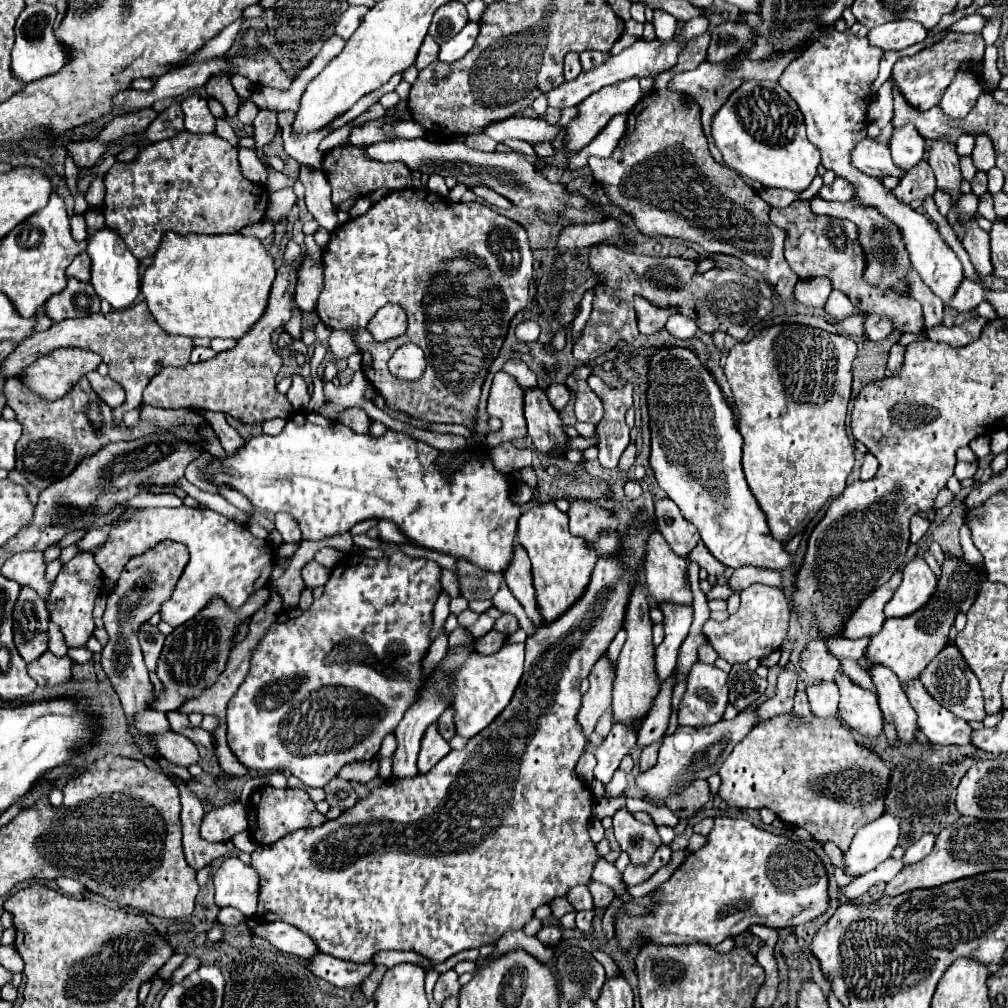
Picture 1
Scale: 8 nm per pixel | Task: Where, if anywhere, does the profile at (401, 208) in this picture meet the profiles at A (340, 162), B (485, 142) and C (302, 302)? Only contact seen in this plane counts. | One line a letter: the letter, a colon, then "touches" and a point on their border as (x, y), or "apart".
A: touches (399, 190)
B: apart
C: touches (322, 284)

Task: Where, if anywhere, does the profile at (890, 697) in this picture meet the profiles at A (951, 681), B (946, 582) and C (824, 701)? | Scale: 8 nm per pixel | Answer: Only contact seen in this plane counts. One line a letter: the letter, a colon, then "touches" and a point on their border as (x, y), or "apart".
A: apart
B: touches (889, 669)
C: apart

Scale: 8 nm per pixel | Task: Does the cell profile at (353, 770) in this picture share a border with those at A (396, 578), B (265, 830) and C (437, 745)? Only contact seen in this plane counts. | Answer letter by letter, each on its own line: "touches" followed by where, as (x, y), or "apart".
A: touches (355, 762)
B: apart
C: apart

